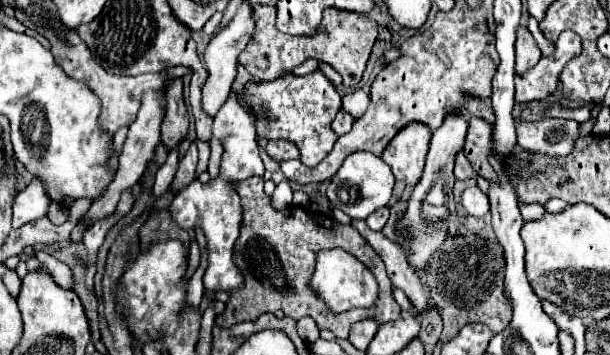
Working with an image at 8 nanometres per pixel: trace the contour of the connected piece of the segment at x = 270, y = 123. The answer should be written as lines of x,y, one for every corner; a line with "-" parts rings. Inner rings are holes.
317,70
309,76
285,74
273,82
257,84
251,80
241,96
243,104
257,116
257,132
261,138
285,138
293,142
301,152
301,162
315,168
337,142
337,134
331,128
333,118
341,108
341,98
333,84

